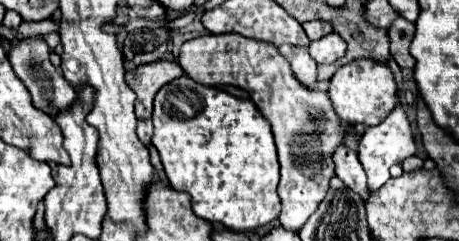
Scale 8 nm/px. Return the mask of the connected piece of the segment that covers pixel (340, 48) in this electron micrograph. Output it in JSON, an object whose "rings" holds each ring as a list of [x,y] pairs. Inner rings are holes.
{"rings":[[[330,33],[310,43],[310,55],[316,63],[336,63],[346,53],[346,41],[338,33]]]}

